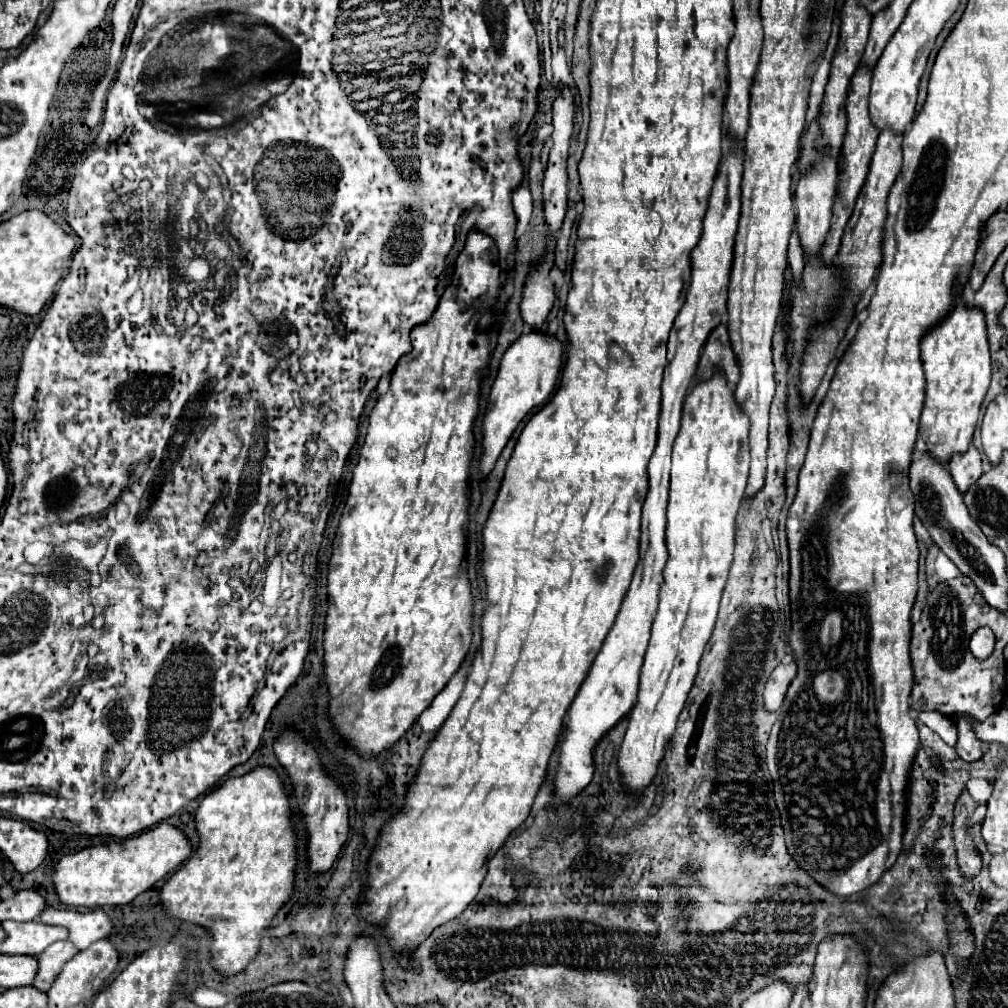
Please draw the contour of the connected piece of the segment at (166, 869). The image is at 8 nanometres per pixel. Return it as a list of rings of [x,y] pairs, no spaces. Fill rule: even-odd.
[[[159,823],[157,827],[137,833],[129,839],[107,839],[105,843],[65,855],[57,863],[53,887],[59,895],[59,901],[69,907],[119,907],[131,903],[137,895],[151,889],[165,875],[175,871],[191,853],[191,845],[179,829]]]

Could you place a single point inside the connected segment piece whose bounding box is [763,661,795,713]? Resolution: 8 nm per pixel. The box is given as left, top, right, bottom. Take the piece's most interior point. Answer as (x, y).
(776, 687)

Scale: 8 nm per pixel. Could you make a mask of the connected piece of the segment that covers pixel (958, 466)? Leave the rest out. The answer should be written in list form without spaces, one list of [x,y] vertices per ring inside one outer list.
[[[971,447],[967,453],[963,453],[963,457],[953,457],[949,463],[949,473],[959,493],[965,493],[983,475],[981,453],[975,447]]]

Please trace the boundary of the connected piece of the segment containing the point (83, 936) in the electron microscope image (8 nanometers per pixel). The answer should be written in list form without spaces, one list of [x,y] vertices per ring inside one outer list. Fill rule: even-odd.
[[[45,907],[39,915],[45,925],[61,925],[69,931],[69,941],[81,951],[99,939],[107,939],[111,933],[111,919],[101,911],[79,913],[73,909],[55,909]]]

